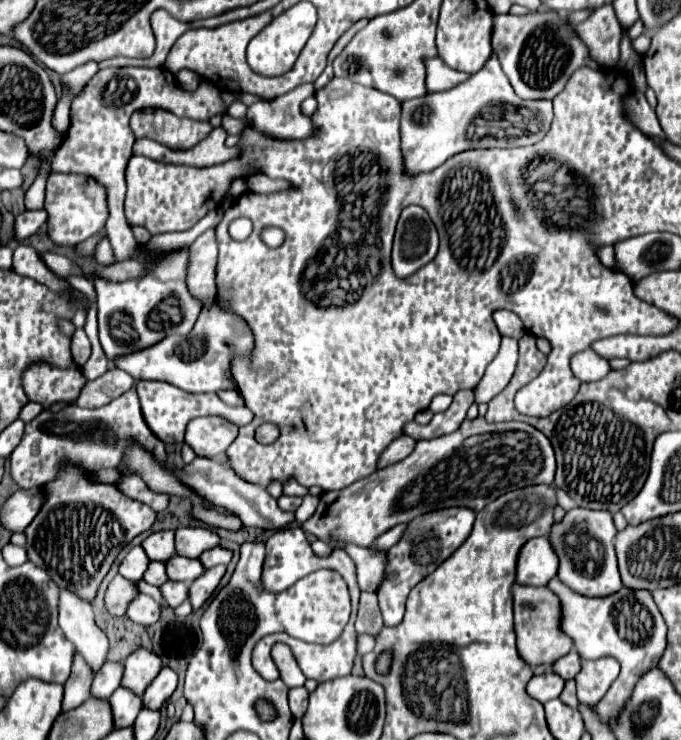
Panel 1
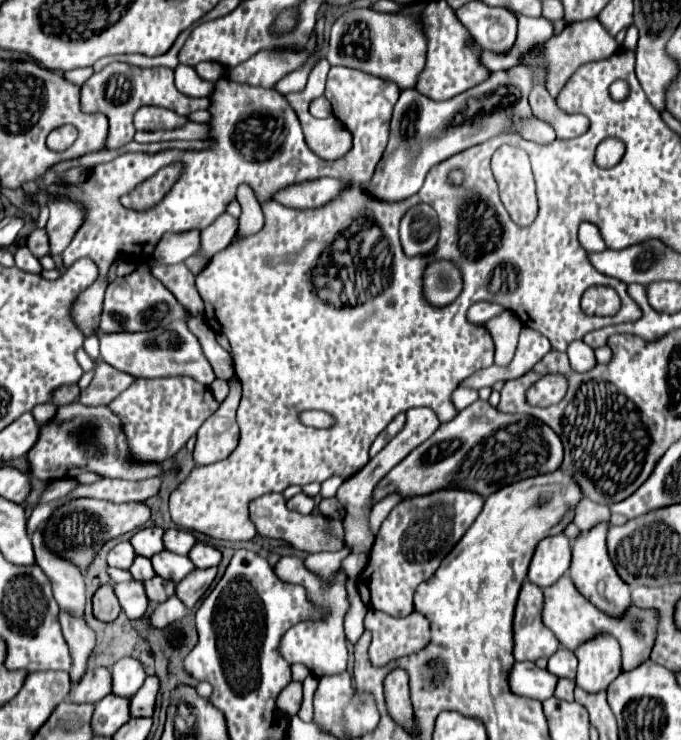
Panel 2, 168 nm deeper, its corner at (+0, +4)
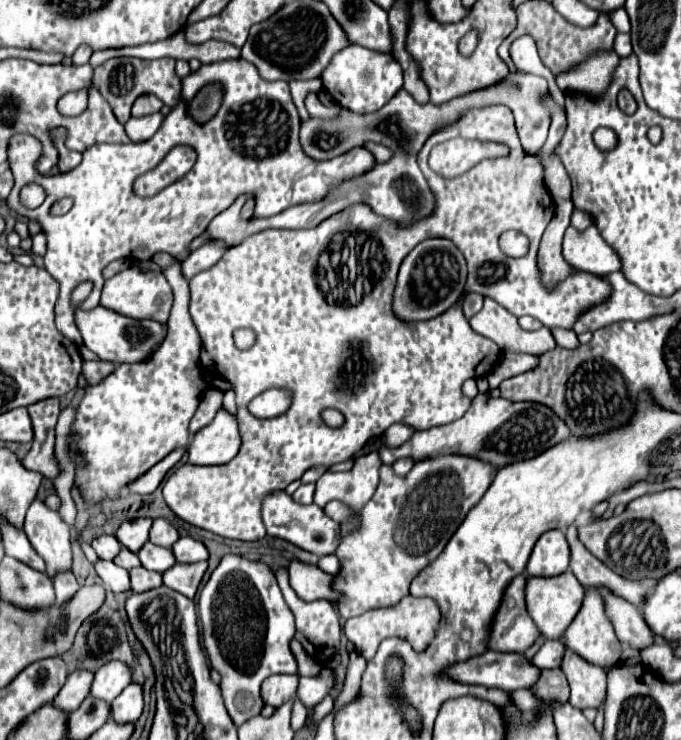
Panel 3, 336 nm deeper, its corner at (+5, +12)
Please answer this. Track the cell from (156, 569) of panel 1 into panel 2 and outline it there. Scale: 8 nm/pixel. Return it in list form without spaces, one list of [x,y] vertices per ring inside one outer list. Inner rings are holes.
[[[135,556],[129,572],[131,572],[131,576],[133,576],[135,580],[139,580],[139,582],[149,580],[151,576],[155,576],[155,570],[151,568],[151,560],[147,560],[147,558],[143,558],[143,556]]]

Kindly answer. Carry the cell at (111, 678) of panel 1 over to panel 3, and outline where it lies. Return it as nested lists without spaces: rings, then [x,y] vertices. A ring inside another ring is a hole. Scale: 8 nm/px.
[[[74,670],[58,696],[54,698],[54,706],[58,706],[64,712],[74,712],[84,698],[90,694],[90,684],[94,682],[94,674],[86,670]]]

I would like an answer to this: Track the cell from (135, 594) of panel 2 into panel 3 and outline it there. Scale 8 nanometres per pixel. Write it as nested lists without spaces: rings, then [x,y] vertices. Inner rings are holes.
[[[100,560],[96,564],[96,572],[98,576],[102,578],[104,586],[108,590],[112,590],[114,594],[120,594],[120,592],[130,592],[130,576],[128,576],[128,570],[116,566],[114,562],[104,562]]]

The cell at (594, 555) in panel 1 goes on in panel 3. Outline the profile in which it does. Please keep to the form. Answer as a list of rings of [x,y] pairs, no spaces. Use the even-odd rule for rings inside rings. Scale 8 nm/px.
[[[600,588],[600,592],[604,596],[606,616],[610,616],[618,640],[636,648],[636,650],[650,646],[652,632],[650,632],[646,620],[642,620],[642,610],[638,606],[630,604],[628,600],[622,600],[620,596],[616,598],[606,588]]]

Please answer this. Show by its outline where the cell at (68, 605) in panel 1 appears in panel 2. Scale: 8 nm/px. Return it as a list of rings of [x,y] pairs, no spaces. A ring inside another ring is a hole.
[[[39,526],[33,536],[33,548],[39,568],[47,574],[53,584],[55,600],[61,608],[67,608],[71,614],[83,614],[85,608],[85,582],[79,568],[55,552],[51,552],[43,538],[43,526]]]

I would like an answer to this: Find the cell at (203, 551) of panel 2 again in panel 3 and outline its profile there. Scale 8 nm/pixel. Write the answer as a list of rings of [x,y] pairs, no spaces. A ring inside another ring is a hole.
[[[184,536],[180,538],[174,546],[172,552],[176,556],[178,562],[200,562],[200,560],[208,560],[208,550],[200,540],[194,540],[192,536]]]

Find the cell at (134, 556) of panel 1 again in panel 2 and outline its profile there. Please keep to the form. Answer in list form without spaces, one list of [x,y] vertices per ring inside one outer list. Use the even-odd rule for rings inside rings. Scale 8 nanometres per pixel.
[[[119,542],[109,554],[107,554],[107,564],[115,568],[127,570],[131,566],[131,560],[135,558],[135,550],[131,548],[129,542]]]

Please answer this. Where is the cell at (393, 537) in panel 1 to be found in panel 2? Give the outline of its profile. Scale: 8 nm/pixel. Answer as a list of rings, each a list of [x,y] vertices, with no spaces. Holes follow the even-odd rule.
[[[349,554],[343,562],[341,562],[341,570],[349,576],[349,580],[355,580],[359,576],[359,572],[365,568],[369,554]]]

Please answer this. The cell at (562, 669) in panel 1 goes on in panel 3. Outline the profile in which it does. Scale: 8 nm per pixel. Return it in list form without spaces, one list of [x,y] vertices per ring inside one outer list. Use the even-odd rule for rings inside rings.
[[[546,640],[538,654],[532,658],[532,664],[538,668],[560,668],[564,656],[564,644],[560,640]]]

